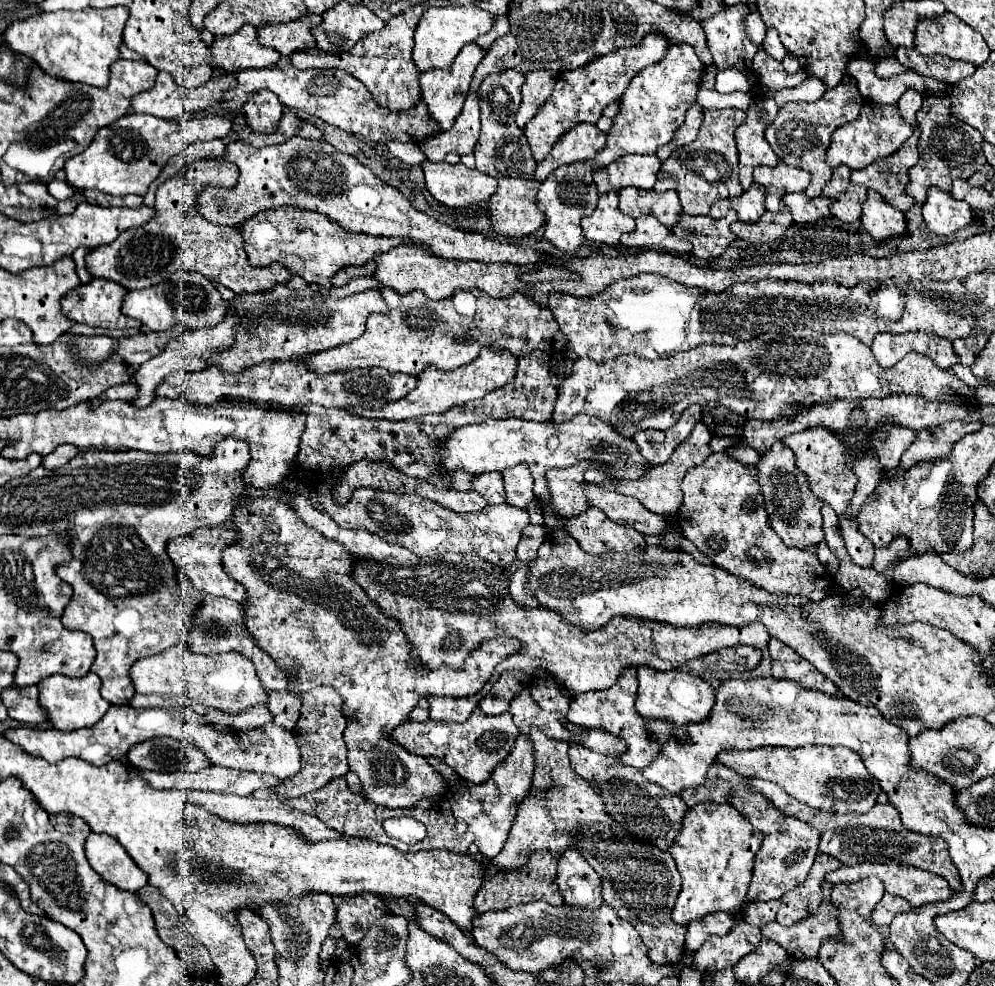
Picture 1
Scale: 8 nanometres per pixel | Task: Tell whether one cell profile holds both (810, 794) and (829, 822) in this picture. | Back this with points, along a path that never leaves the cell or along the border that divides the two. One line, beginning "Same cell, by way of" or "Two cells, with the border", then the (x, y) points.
Two cells, with the border (758, 779), (771, 781), (784, 789), (786, 793), (795, 797), (800, 803), (805, 803), (821, 810), (838, 813), (865, 813), (876, 805), (878, 801)

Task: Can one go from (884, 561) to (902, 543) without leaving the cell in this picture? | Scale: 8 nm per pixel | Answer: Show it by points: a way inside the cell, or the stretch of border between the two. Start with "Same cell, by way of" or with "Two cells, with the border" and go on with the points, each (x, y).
Same cell, by way of (892, 553)

